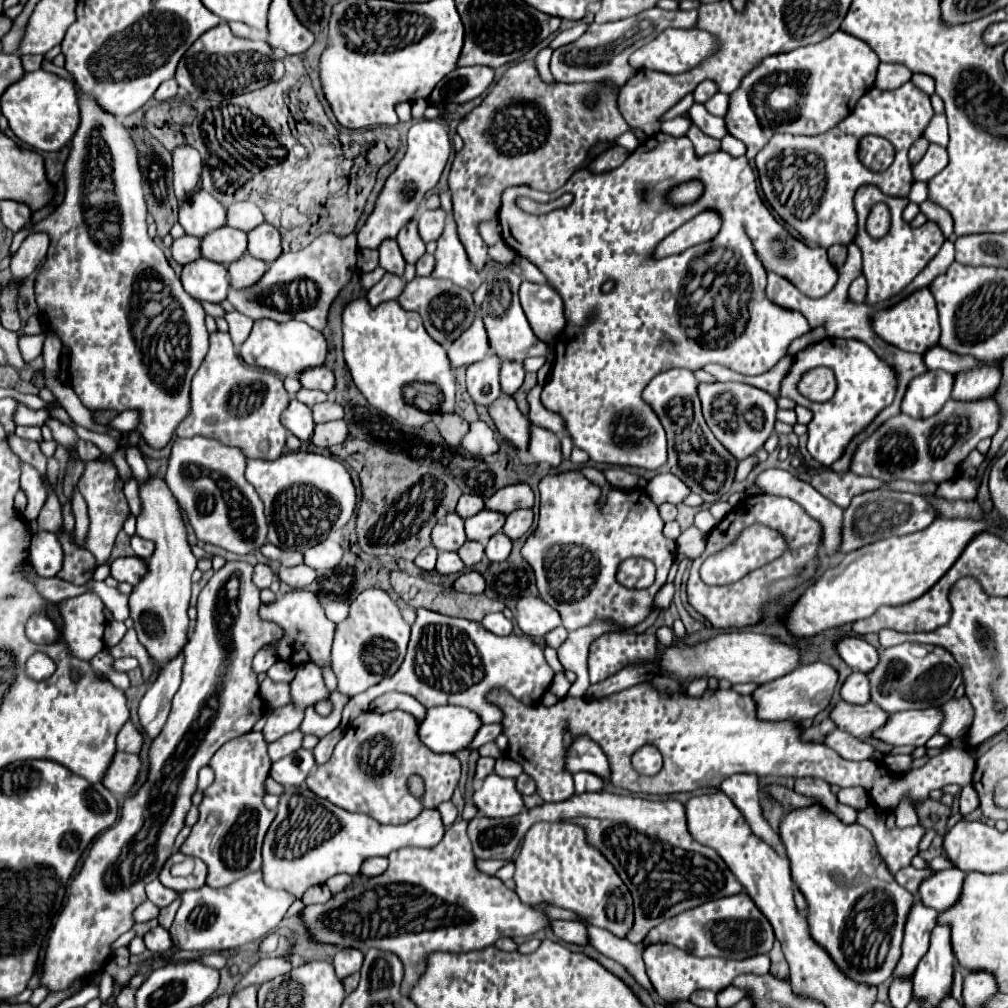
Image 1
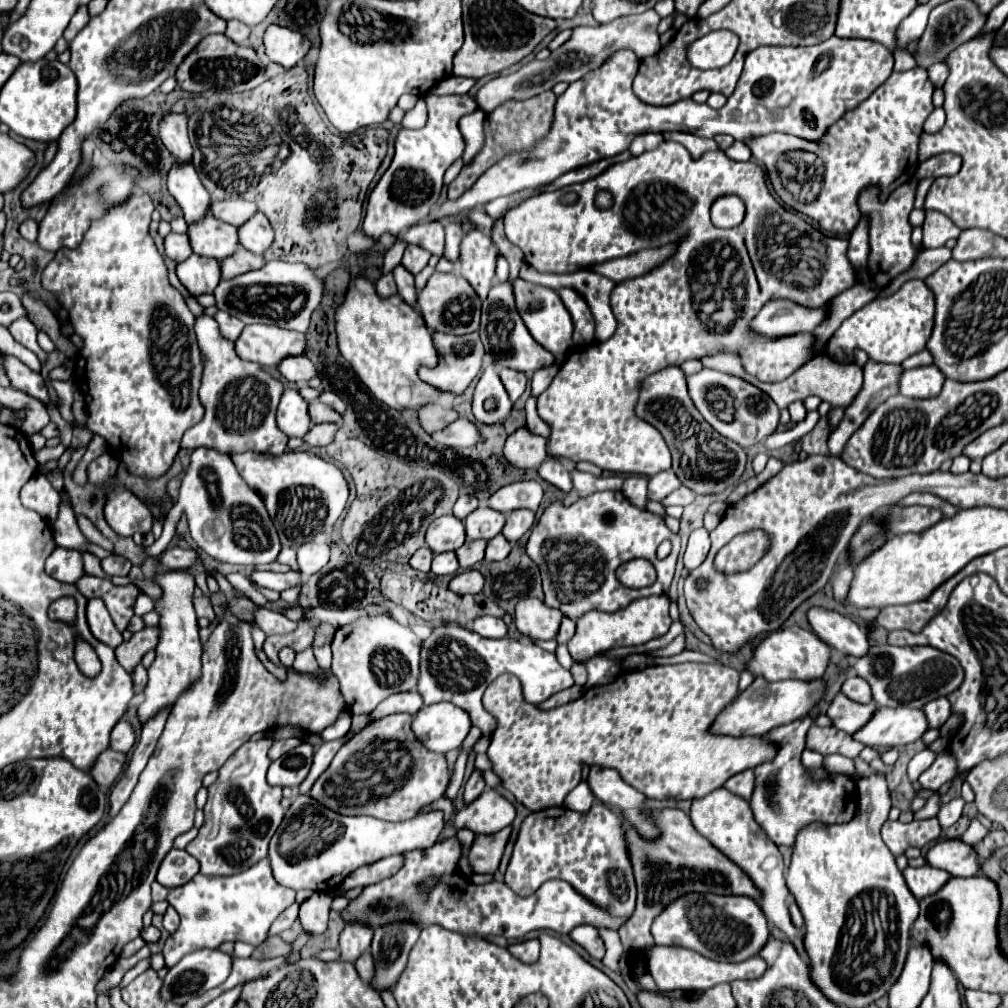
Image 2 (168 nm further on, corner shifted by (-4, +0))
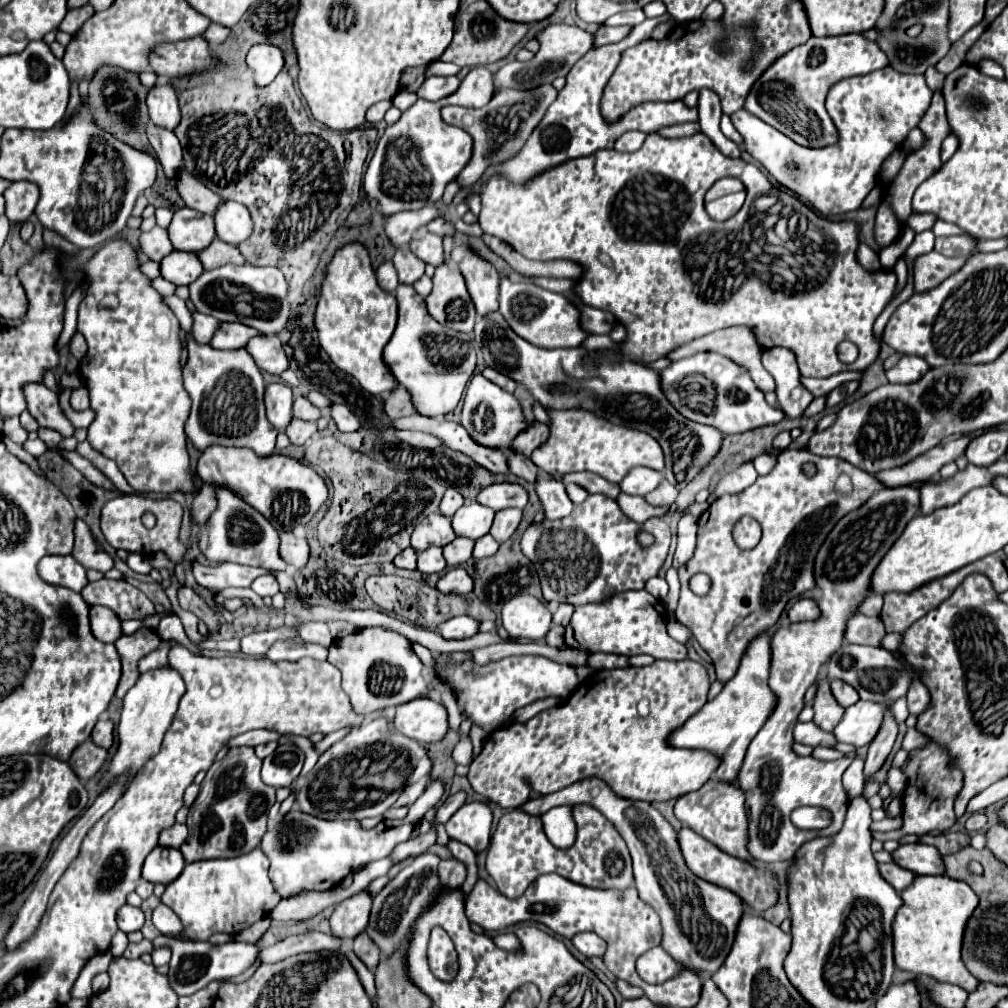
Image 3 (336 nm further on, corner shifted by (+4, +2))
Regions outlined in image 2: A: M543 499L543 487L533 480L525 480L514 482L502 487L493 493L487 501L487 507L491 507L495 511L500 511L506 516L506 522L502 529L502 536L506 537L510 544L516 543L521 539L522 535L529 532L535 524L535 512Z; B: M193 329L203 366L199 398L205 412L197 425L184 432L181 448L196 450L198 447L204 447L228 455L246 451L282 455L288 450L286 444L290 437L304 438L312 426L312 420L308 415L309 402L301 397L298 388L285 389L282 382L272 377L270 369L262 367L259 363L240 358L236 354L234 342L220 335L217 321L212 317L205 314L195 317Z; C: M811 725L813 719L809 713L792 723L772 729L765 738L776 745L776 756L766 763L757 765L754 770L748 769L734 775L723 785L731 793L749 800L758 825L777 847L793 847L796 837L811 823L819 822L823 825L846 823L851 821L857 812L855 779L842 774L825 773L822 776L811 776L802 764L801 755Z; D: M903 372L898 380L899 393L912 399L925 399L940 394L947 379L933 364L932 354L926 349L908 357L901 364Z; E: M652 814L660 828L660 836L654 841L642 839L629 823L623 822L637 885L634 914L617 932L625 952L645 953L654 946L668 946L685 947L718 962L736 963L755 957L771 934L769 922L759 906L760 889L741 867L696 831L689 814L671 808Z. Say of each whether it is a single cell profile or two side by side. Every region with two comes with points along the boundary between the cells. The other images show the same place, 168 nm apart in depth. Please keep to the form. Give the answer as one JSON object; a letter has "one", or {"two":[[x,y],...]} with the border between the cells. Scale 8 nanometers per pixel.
{"A":{"two":[[534,512],[527,508],[518,508],[511,510],[506,516]]},"B":{"two":[[285,389],[280,394],[276,405],[275,420],[277,426],[289,437]]},"C":{"two":[[754,770],[754,784],[749,799]]},"D":{"two":[[932,364],[917,366],[903,370]]},"E":{"two":[[758,902],[739,894],[697,891],[674,897],[650,925],[655,945]]}}

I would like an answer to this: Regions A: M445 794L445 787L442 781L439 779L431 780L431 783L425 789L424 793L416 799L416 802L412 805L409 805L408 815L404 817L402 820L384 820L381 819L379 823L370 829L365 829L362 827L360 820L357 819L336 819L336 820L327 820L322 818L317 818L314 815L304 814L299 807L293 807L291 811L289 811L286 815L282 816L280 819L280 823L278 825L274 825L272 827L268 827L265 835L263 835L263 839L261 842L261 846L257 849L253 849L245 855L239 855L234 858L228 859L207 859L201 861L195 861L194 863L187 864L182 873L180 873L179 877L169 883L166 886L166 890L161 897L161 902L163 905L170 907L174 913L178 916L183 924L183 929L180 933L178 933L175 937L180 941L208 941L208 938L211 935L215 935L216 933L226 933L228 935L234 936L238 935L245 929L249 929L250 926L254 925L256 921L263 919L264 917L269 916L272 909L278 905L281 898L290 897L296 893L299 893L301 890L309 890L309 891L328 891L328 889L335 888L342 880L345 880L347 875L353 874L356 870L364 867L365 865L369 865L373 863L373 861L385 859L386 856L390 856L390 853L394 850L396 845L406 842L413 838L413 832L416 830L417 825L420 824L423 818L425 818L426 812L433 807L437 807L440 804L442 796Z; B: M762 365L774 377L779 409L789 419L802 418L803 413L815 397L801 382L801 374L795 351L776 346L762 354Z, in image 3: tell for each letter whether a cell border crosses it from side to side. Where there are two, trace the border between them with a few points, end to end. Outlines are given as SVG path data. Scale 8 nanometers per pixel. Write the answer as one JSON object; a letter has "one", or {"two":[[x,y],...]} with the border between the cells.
{"A":{"two":[[260,847],[268,859],[268,877],[271,885],[281,897]]},"B":"one"}

